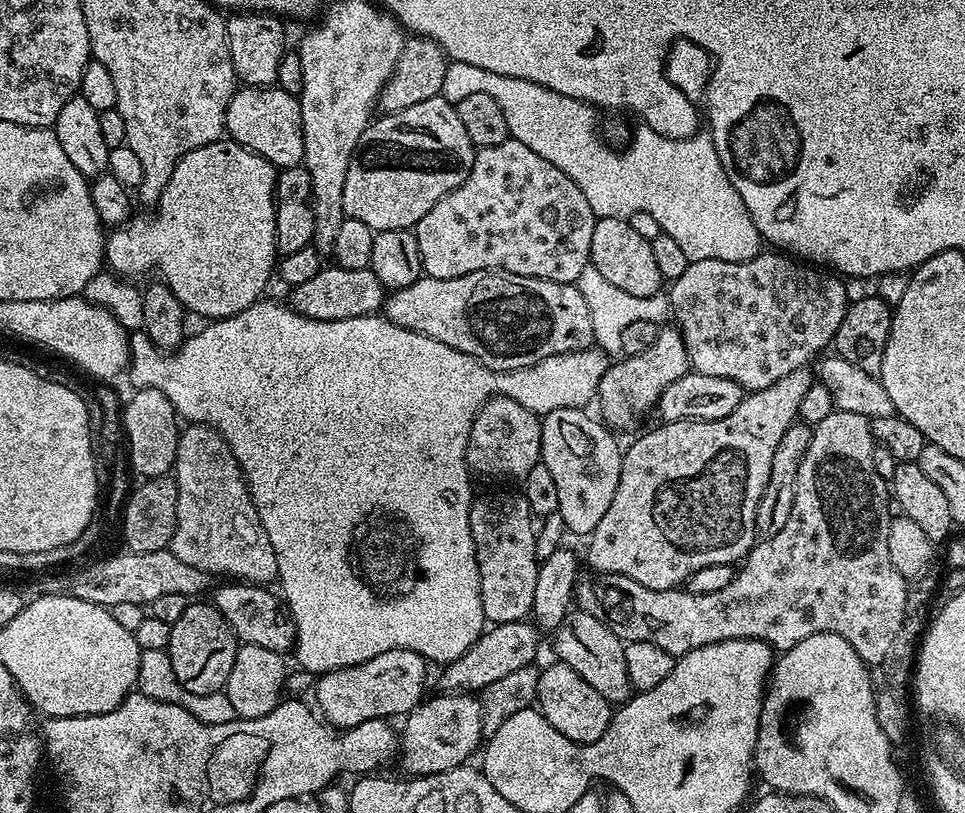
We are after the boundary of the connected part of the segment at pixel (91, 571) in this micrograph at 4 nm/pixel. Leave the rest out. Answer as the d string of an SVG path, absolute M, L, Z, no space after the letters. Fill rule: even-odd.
M171 550L162 552L121 551L121 556L108 556L89 568L84 568L76 576L76 585L70 588L71 595L86 602L111 606L118 602L134 602L151 606L154 598L162 594L182 594L196 598L199 592L207 593L209 573L198 570L198 566L186 566Z

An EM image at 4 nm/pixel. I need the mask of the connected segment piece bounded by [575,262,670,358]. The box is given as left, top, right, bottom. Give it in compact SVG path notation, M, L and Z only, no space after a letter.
M590 262L578 274L575 283L578 294L586 302L586 310L590 310L590 326L592 327L592 339L597 347L607 352L609 357L616 358L622 353L622 334L626 326L633 322L654 322L660 326L669 319L670 305L667 295L657 294L650 298L637 298L635 294L626 294L626 290L606 282L604 275Z

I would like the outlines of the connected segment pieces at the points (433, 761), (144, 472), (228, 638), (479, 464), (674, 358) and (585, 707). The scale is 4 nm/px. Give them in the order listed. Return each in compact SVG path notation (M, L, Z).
M462 692L437 695L429 695L427 698L421 700L420 705L412 712L409 712L407 716L403 717L402 720L404 732L402 728L398 736L398 764L400 760L401 766L408 771L407 775L412 778L438 774L439 772L454 770L455 768L467 765L471 761L468 759L475 754L476 747L478 747L478 752L482 744L484 722L479 699L475 695Z
M136 388L133 391L133 396L126 400L126 403L123 405L122 408L122 432L125 436L128 435L128 440L126 439L126 456L127 459L130 461L130 468L133 473L140 478L151 478L154 476L166 476L169 475L173 471L174 465L176 463L176 447L178 446L178 442L180 441L180 433L181 429L179 427L176 428L176 424L178 425L178 417L176 414L176 408L170 402L170 398L166 398L166 394L162 394L162 390L154 390L153 388Z
M210 602L189 603L182 618L174 622L170 630L170 642L167 654L170 666L174 666L174 674L190 694L214 694L225 687L230 678L231 667L238 647L238 641L226 618Z
M494 396L487 400L478 410L474 422L470 426L468 439L468 467L480 476L493 476L496 480L523 481L526 474L540 459L541 417L526 410L514 398Z
M675 326L661 327L658 338L654 338L654 346L642 350L642 354L624 356L609 363L606 374L602 374L598 405L603 423L612 430L634 427L643 418L647 408L655 409L659 405L662 390L666 390L670 382L678 382L678 378L682 378L689 370L684 333Z
M552 662L549 668L540 668L535 707L544 715L546 722L558 730L558 734L566 734L566 738L579 744L598 742L598 738L606 734L614 711L613 705L602 698L586 678L582 678L578 670L570 670L570 666L559 662Z

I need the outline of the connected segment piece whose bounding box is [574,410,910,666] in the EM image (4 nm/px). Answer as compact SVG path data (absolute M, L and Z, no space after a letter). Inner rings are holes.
M833 410L822 422L818 422L812 428L812 441L810 450L802 458L798 466L798 482L794 490L794 506L790 510L790 518L786 518L786 526L778 530L778 534L761 539L752 545L746 559L743 561L744 569L737 571L733 575L728 586L717 590L714 593L693 593L689 590L680 588L667 588L666 590L650 590L650 586L642 586L642 582L634 582L634 578L626 578L622 574L610 574L601 572L599 574L589 574L584 580L581 579L574 589L574 600L578 605L579 611L586 614L594 614L598 622L602 622L616 637L625 642L654 642L654 646L662 646L677 658L685 656L690 650L698 650L702 646L710 646L714 642L723 640L737 640L746 638L747 640L764 640L773 650L783 650L798 646L802 638L810 638L810 634L819 632L829 632L838 634L858 650L858 654L869 666L878 666L886 658L886 653L890 651L890 646L894 638L898 638L898 630L904 621L904 611L908 605L909 581L904 579L898 570L894 570L894 562L890 562L890 546L888 545L888 521L890 511L890 488L889 485L878 476L878 471L874 470L872 455L872 425L869 417L862 414L850 414L849 412L838 412Z

